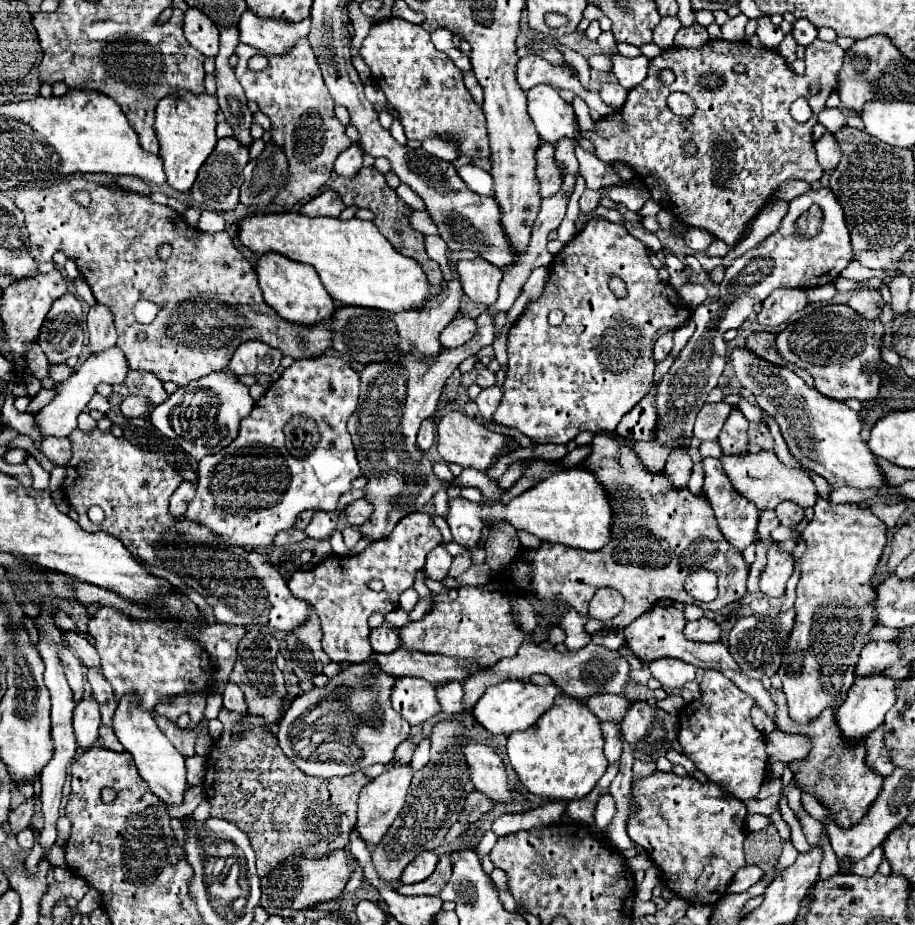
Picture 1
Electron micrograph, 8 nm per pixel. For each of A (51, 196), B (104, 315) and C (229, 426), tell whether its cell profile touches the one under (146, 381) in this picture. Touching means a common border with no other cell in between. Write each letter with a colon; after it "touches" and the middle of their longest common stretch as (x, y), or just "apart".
A: touches (148, 372)
B: apart
C: touches (161, 403)

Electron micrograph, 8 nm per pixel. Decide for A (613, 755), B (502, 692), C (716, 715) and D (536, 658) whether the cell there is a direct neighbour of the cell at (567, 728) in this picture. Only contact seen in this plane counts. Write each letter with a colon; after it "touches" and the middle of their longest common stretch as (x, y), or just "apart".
A: touches (604, 743)
B: touches (537, 719)
C: apart
D: touches (572, 696)

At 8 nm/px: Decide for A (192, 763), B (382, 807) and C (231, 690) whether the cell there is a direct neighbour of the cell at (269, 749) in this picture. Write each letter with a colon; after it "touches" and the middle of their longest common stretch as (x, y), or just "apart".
A: touches (205, 770)
B: touches (358, 798)
C: touches (233, 711)

